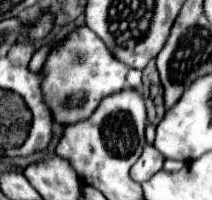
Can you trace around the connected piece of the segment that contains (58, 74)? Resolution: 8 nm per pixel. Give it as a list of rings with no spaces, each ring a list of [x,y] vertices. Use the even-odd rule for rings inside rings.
[[[86,25],[74,29],[66,37],[66,41],[50,53],[42,71],[46,75],[42,81],[42,91],[44,91],[48,105],[52,107],[54,119],[60,125],[74,125],[74,123],[80,123],[82,119],[88,119],[98,109],[98,103],[106,95],[114,95],[114,91],[126,89],[126,75],[128,75],[128,67],[124,63],[116,61],[110,55],[108,47]],[[76,91],[86,93],[86,103],[80,109],[70,109],[70,107],[66,107],[66,97]]]

